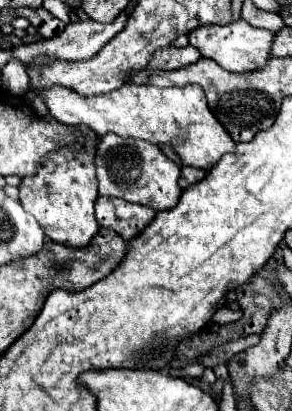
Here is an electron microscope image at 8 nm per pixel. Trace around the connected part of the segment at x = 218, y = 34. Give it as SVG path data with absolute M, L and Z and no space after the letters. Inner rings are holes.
M244 19L228 23L228 25L204 25L190 31L190 45L194 45L202 57L210 57L218 61L224 69L232 73L248 73L266 67L266 61L272 59L270 45L274 41L274 33L268 29L258 29L246 23Z

